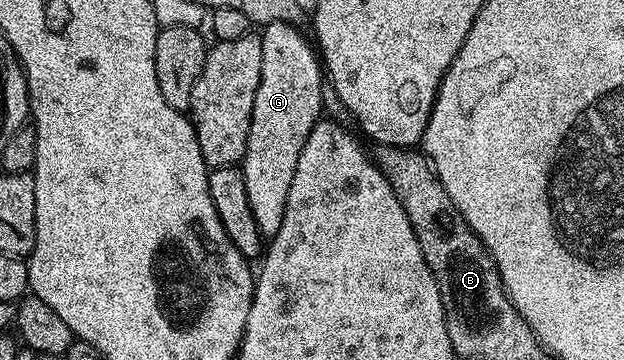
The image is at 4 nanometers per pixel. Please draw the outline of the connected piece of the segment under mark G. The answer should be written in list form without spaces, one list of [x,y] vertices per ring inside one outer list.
[[[272,23],[260,33],[260,87],[256,87],[256,103],[252,103],[252,123],[240,172],[248,205],[252,207],[252,219],[256,219],[256,227],[266,239],[274,237],[280,231],[280,223],[284,223],[296,163],[300,163],[312,127],[324,113],[324,66],[311,38],[306,38],[302,31],[296,25]]]

